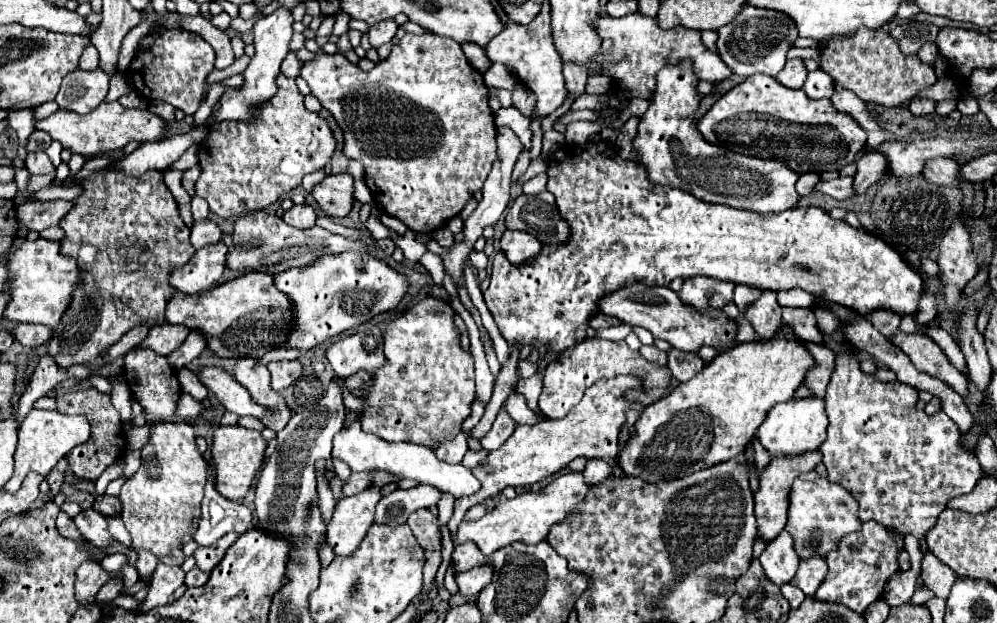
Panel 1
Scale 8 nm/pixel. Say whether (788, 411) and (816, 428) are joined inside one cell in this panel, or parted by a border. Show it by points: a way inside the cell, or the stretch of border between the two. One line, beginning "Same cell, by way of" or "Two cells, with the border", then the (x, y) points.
Same cell, by way of (802, 418)

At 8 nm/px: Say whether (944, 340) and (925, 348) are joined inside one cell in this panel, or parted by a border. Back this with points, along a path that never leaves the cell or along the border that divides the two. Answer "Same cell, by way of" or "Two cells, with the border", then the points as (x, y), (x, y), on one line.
Two cells, with the border (925, 335), (929, 336), (933, 342), (936, 342), (943, 349), (951, 364), (959, 372), (966, 373)

